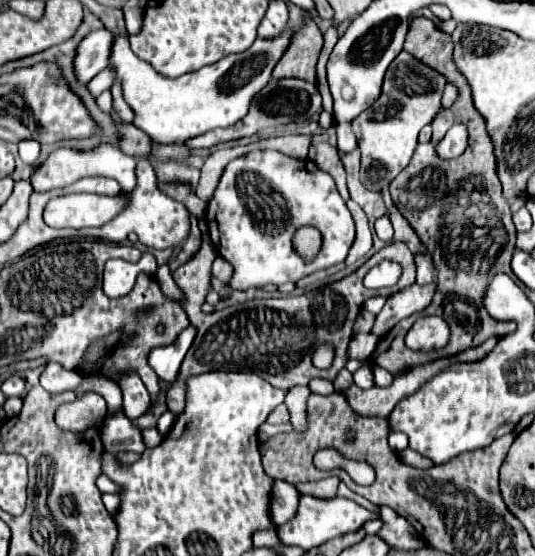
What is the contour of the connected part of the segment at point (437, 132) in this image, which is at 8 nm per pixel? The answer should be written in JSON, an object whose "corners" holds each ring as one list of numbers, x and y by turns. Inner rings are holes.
{"corners":[[413,17,405,51,423,61,425,65,437,69,447,77,449,83,459,87,459,97,449,111,437,113,433,121,433,137,431,143,419,145,411,163,391,181,391,197,401,215,413,225,421,241,427,245,427,251,433,255,437,267,437,291,433,303,423,311,423,315,439,315,451,325,451,341,445,349,433,353,417,353,405,345,405,335,413,327,415,317,407,317,399,321,389,337,381,341,375,351,377,363,389,367,393,375,403,375,415,365,423,365,427,361,439,357,453,357,459,351,469,347,477,347,485,343,491,333,497,331,495,319,487,313,483,305,483,293,489,281,487,269,511,269,513,249,515,249,515,225,512,221,509,201,503,197,499,187,499,177,495,175,495,155,491,137,487,137,487,125,483,115,475,109,471,101,471,87,459,69,455,69,455,61,451,57,453,45,451,35,443,33,431,19],[455,123,469,125,469,149,451,161,439,159,435,155,435,145,445,137,445,133]]}

